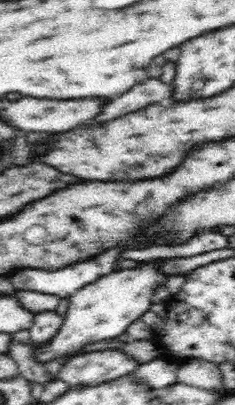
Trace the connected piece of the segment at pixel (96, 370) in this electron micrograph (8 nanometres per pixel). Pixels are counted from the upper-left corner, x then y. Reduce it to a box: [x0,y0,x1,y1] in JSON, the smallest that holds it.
[60,348,140,385]

